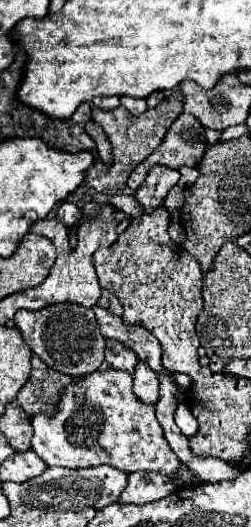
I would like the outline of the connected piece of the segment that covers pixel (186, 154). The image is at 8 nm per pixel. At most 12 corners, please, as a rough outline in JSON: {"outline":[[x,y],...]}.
{"outline":[[181,113],[163,143],[129,175],[137,189],[151,165],[179,169],[203,159],[203,125]]}

